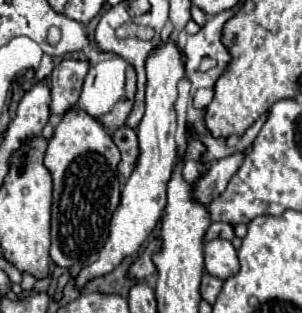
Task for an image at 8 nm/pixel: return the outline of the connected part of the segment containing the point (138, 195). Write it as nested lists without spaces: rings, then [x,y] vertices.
[[[162,39],[158,47],[154,47],[146,59],[146,109],[144,117],[138,125],[138,141],[140,141],[140,157],[136,163],[134,173],[126,181],[122,195],[120,195],[120,205],[114,211],[112,223],[110,223],[110,233],[106,239],[106,245],[98,253],[98,259],[86,267],[80,269],[80,273],[74,277],[74,285],[78,291],[84,291],[86,283],[102,277],[110,271],[114,271],[124,257],[136,253],[142,243],[148,239],[148,235],[154,231],[160,215],[164,213],[166,205],[166,183],[170,181],[172,169],[178,159],[178,147],[176,147],[176,111],[174,111],[174,101],[176,101],[176,83],[184,77],[184,63],[186,57],[178,49],[178,45],[170,39]]]

